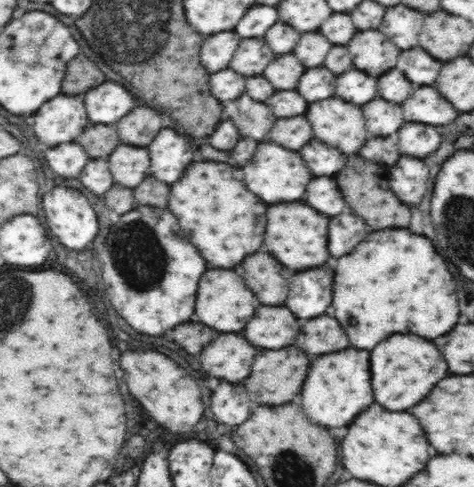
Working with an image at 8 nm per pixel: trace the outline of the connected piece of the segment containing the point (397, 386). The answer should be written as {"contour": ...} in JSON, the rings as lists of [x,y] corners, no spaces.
{"contour":[[[391,335],[371,351],[371,377],[373,377],[371,383],[373,383],[375,401],[389,411],[405,411],[417,405],[419,401],[423,401],[429,395],[429,391],[437,385],[437,381],[447,377],[445,371],[447,371],[447,363],[439,353],[439,349],[431,341],[419,335]]]}

